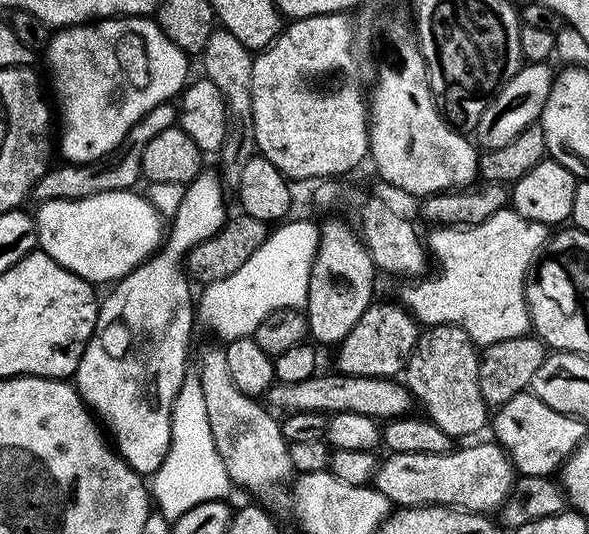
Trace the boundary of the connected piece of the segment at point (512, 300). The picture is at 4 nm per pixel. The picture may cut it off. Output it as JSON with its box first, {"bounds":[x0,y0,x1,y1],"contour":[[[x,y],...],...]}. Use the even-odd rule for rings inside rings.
{"bounds":[401,209,549,345],"contour":[[[504,209],[493,213],[489,221],[481,221],[481,225],[441,227],[432,232],[431,236],[426,236],[425,246],[434,260],[436,257],[439,261],[439,272],[436,275],[428,274],[412,282],[415,283],[412,287],[405,288],[403,299],[401,298],[402,306],[420,324],[451,323],[454,327],[465,329],[465,333],[476,345],[496,343],[509,337],[528,334],[532,325],[531,314],[527,308],[527,277],[549,238],[548,224],[529,221],[514,209]]]}

